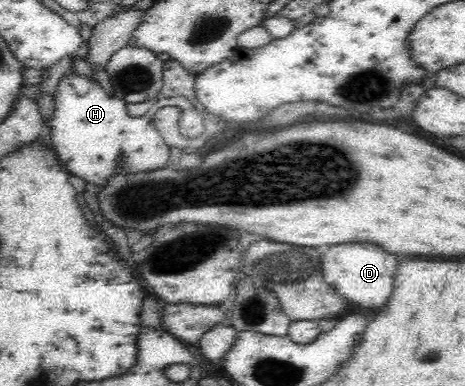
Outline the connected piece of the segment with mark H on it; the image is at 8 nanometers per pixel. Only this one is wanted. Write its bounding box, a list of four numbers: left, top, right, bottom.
[43,74,206,189]

